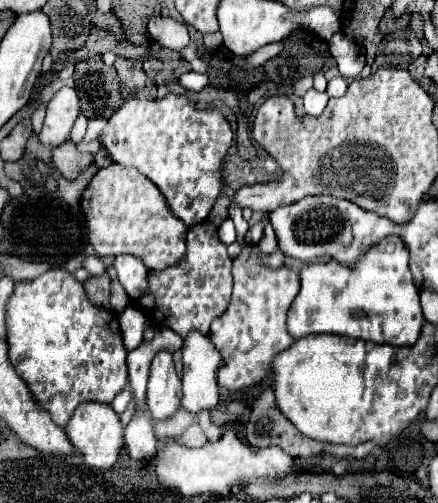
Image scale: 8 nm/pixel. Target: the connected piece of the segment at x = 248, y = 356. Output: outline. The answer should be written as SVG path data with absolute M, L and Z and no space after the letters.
M242 250L232 266L234 292L222 316L210 326L210 340L222 354L224 364L218 370L218 384L228 390L244 390L262 382L270 372L272 360L294 340L286 330L286 312L300 290L300 276L290 268L270 270L254 250Z

